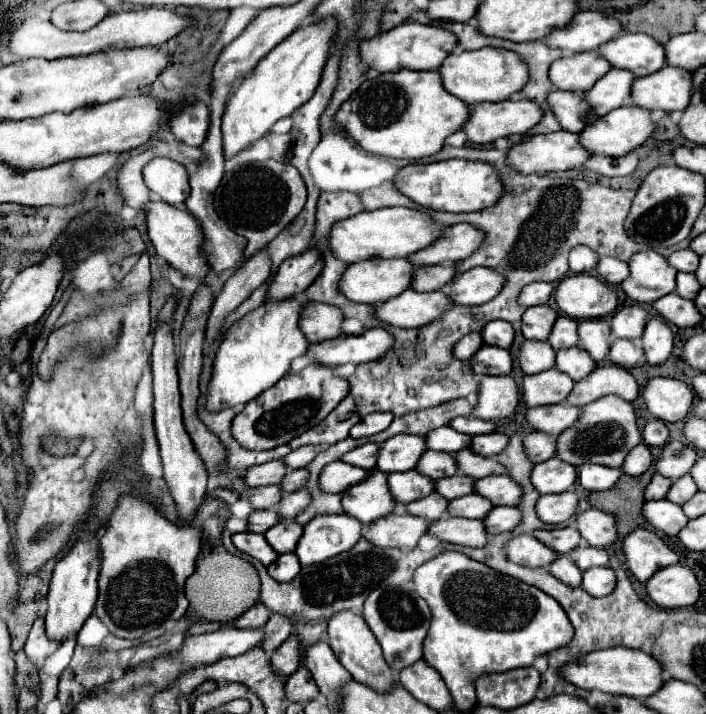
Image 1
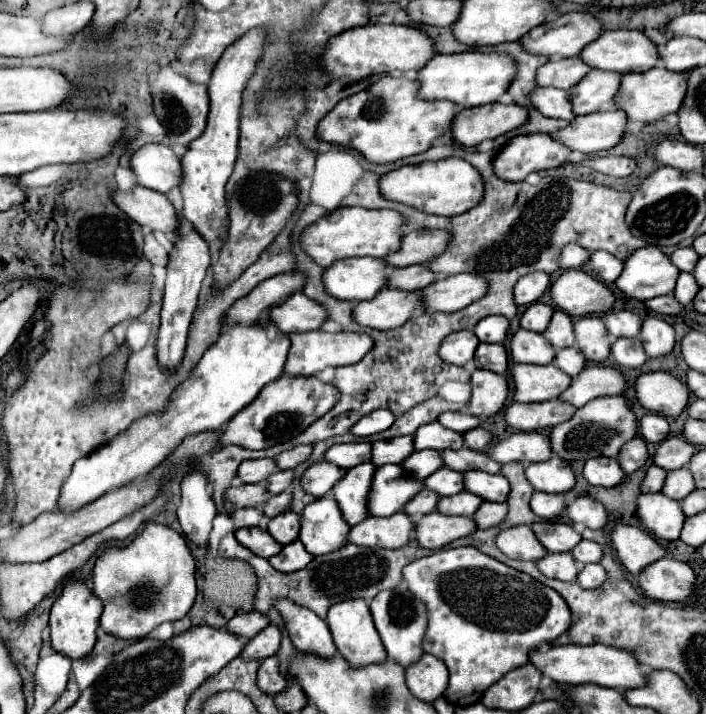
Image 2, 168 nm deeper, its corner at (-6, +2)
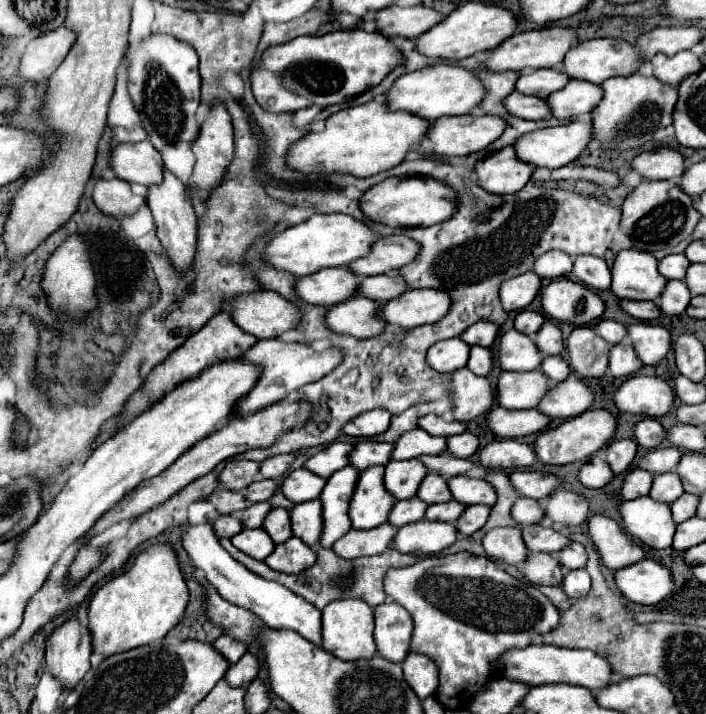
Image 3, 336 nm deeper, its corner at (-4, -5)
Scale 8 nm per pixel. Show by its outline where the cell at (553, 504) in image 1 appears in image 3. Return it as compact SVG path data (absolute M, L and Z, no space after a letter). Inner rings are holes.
M519 497L511 509L511 515L519 525L535 525L535 523L541 523L541 519L545 517L545 509L535 499Z

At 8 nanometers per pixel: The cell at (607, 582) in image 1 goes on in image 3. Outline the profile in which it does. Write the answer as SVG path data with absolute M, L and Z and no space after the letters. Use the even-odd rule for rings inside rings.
M575 569L575 571L567 573L561 587L571 597L583 597L591 589L591 577L589 577L589 573L585 569Z

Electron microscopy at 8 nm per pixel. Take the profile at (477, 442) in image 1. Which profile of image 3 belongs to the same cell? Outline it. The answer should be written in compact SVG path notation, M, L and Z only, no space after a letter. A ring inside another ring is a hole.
M461 433L461 435L451 435L447 439L447 451L453 453L455 457L461 457L461 459L467 459L467 457L473 457L479 449L479 439L473 435L473 433Z

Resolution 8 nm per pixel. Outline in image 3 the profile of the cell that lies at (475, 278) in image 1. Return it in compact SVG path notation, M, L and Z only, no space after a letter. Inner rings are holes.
M409 289L383 305L381 317L403 329L441 321L451 307L451 295L443 289Z

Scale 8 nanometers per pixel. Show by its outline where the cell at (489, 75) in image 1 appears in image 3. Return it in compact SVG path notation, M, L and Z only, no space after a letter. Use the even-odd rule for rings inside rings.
M439 63L439 65L431 65L425 69L401 75L393 83L391 91L387 93L387 103L389 103L389 109L405 109L423 119L435 121L443 115L467 115L471 109L481 105L485 95L487 95L485 85L477 79L477 75L471 69L465 69L461 65Z

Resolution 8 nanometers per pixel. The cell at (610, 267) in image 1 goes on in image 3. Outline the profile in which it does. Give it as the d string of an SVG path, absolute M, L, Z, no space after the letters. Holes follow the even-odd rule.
M579 255L573 263L573 275L593 289L609 289L611 287L611 271L605 259L595 255Z

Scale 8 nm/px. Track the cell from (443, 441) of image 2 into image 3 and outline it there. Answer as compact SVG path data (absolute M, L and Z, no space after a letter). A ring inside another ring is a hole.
M415 429L399 437L399 443L395 443L393 459L403 461L419 455L439 455L445 451L447 451L447 441L443 437L433 437L423 429Z

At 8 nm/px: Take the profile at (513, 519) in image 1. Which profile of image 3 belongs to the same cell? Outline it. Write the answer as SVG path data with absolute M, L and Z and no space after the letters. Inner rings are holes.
M469 505L467 511L461 515L461 519L455 521L455 525L457 525L461 535L469 537L487 523L489 513L491 513L491 507L487 507L487 505L475 505L475 507Z

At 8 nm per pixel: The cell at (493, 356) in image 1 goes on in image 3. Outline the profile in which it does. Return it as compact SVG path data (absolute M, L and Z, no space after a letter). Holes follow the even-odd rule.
M471 347L471 357L467 367L475 373L475 375L489 375L491 367L493 367L493 355L487 347Z

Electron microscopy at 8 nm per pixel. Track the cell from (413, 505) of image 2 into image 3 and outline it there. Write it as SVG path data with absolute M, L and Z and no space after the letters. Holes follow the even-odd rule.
M419 497L397 501L389 513L389 523L395 527L403 527L409 523L421 521L421 519L425 519L427 507L429 507L429 503L423 503Z

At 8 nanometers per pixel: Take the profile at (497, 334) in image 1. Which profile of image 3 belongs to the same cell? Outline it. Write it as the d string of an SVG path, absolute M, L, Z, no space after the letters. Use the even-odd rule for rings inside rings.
M479 321L475 325L471 325L467 331L463 331L461 339L469 345L481 345L481 347L491 347L495 337L499 333L499 325L491 323L491 321Z

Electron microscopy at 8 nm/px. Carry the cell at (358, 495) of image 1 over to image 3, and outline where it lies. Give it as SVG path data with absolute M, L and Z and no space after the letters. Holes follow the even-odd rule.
M343 467L335 471L321 493L323 503L323 539L321 547L331 547L337 539L341 539L349 529L349 503L355 493L355 483L359 481L361 471L355 467Z

